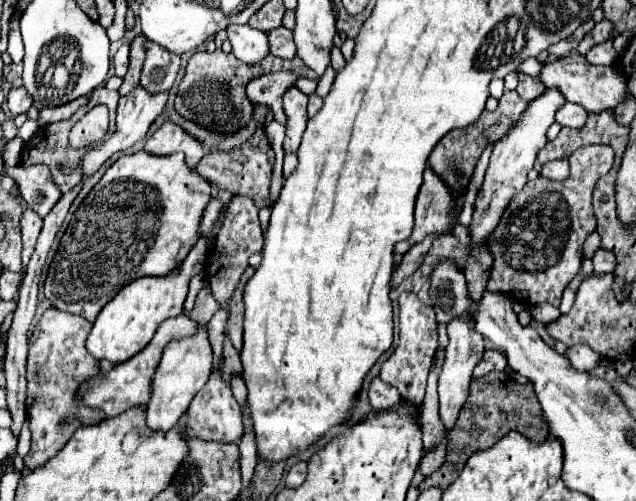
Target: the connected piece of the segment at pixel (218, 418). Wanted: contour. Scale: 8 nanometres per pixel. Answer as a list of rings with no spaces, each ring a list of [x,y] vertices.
[[[215,370],[207,384],[195,394],[189,412],[187,412],[187,426],[191,432],[201,440],[213,440],[213,442],[237,442],[243,438],[243,420],[241,420],[241,408],[235,402],[231,388],[221,380],[219,372]]]

